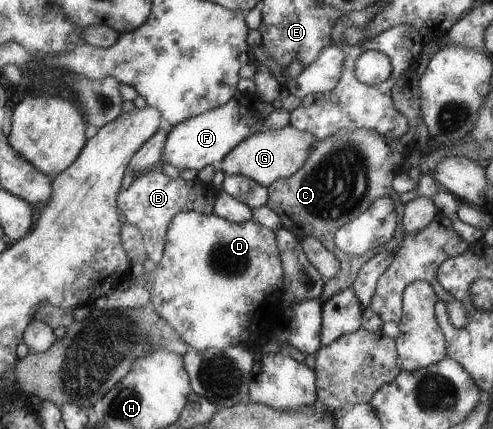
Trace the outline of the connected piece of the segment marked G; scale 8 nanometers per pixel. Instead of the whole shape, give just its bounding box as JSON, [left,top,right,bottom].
[220,124,316,188]

